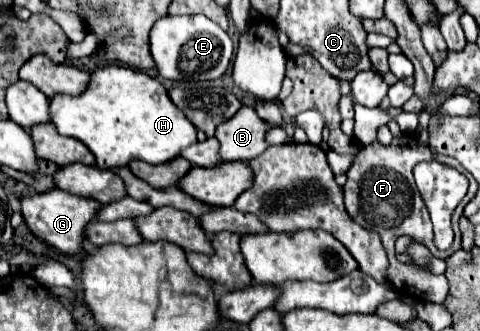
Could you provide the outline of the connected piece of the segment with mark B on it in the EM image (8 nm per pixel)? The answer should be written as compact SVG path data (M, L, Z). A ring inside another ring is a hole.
M242 106L236 116L216 128L220 158L224 162L248 162L260 156L268 148L264 142L266 130L268 124L262 122L252 108Z

